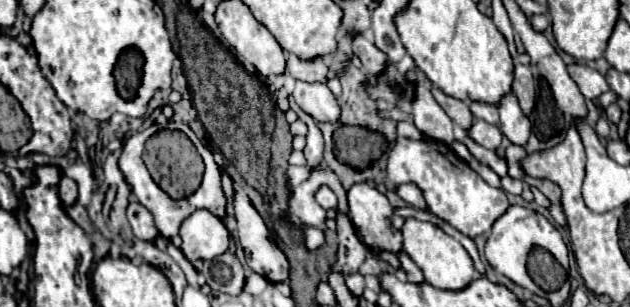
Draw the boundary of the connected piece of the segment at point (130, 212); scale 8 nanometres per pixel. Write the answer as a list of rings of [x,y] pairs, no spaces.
[[[131,202],[131,204],[129,204],[129,208],[127,208],[127,218],[129,218],[129,224],[131,224],[131,228],[133,228],[133,234],[135,234],[137,238],[151,242],[151,240],[155,240],[155,238],[159,236],[157,228],[155,228],[155,224],[153,224],[151,212],[149,212],[145,206],[141,206],[139,202]]]

